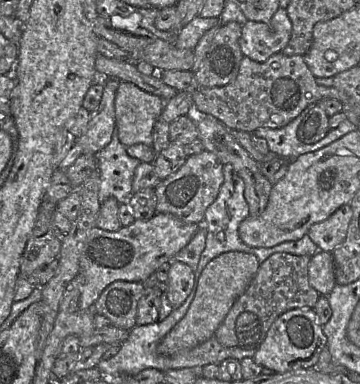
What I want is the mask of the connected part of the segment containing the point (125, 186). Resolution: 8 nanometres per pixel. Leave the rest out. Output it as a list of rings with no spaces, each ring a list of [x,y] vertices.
[[[114,126],[109,144],[96,154],[100,171],[99,202],[114,197],[119,204],[126,203],[133,194],[132,181],[140,160],[128,155],[126,146],[118,139]]]

